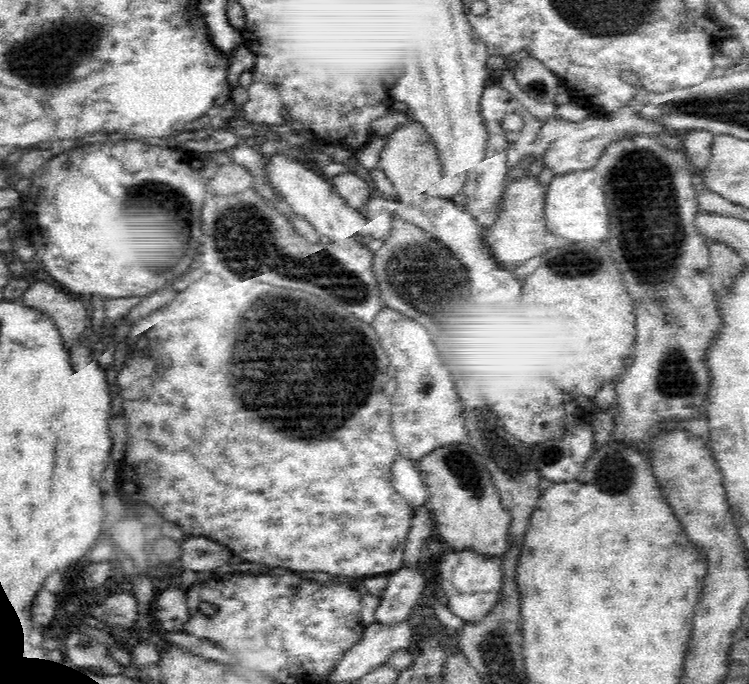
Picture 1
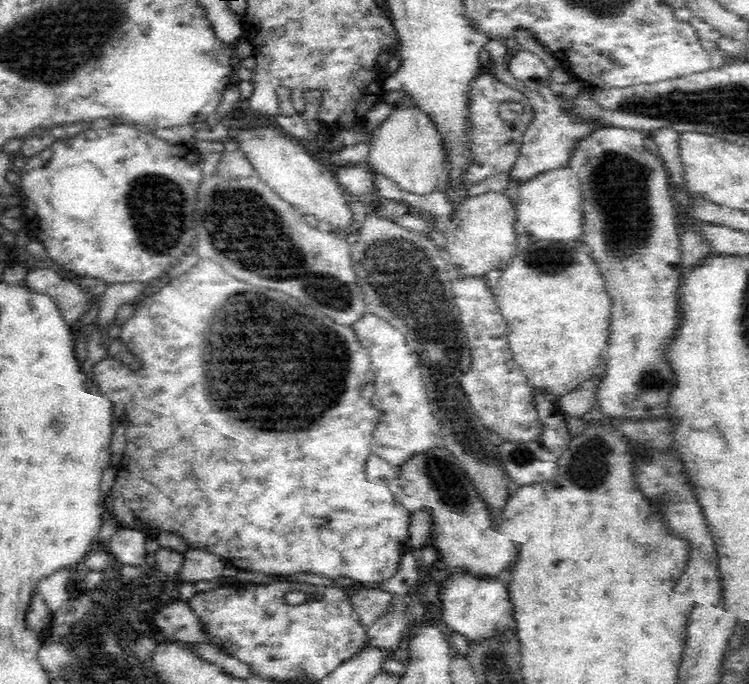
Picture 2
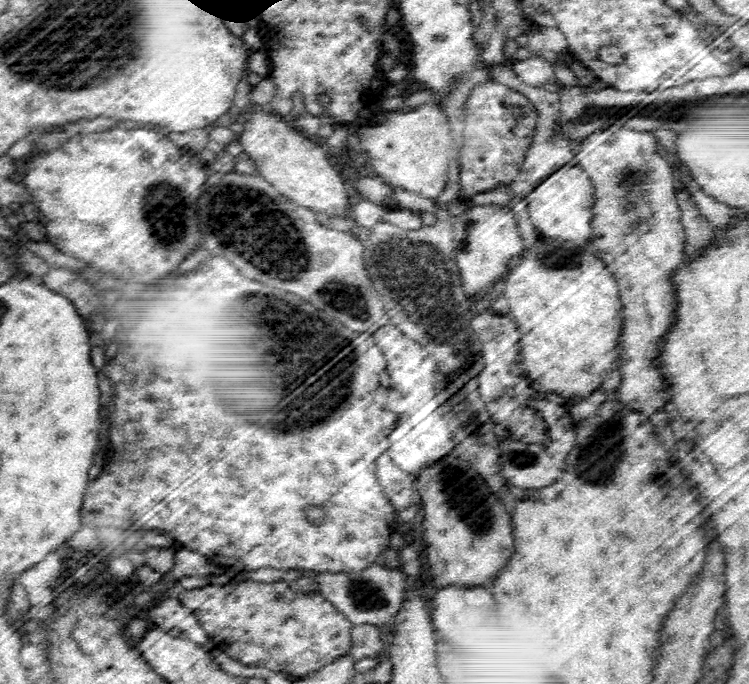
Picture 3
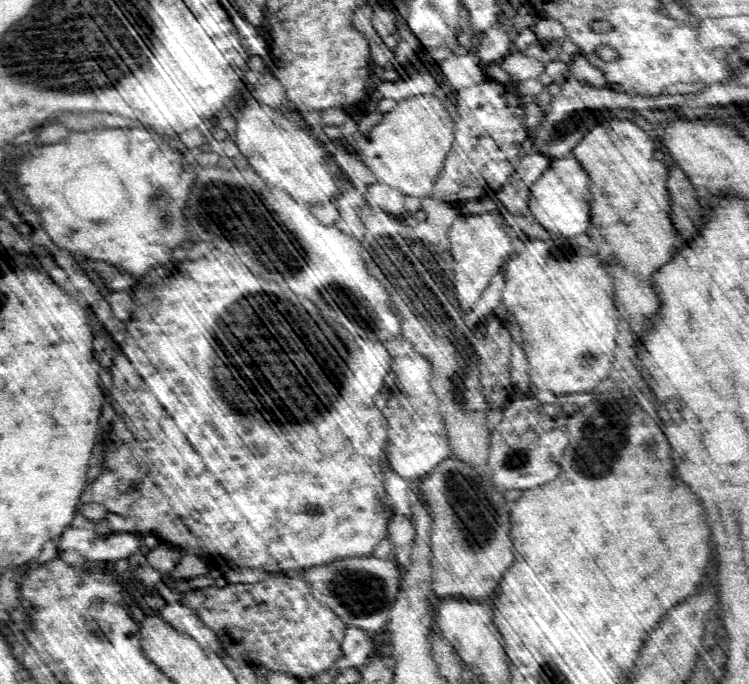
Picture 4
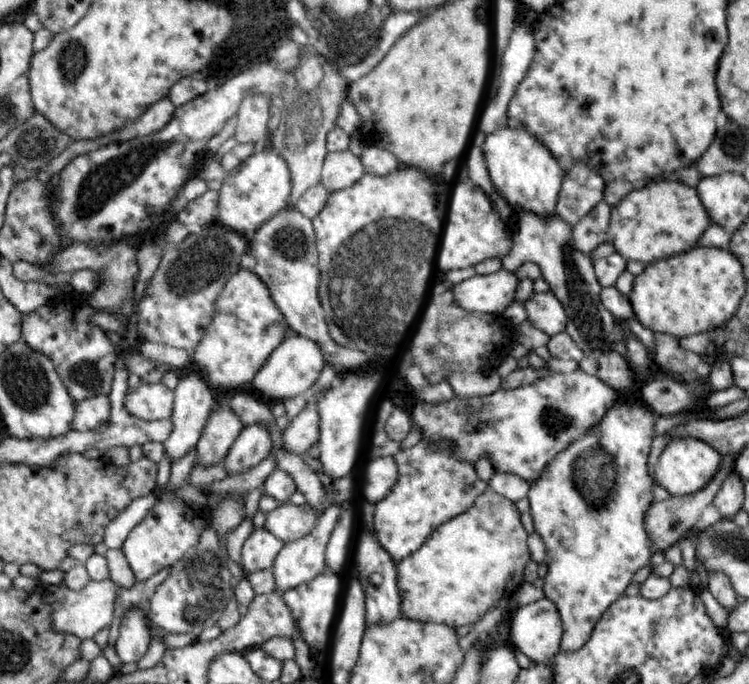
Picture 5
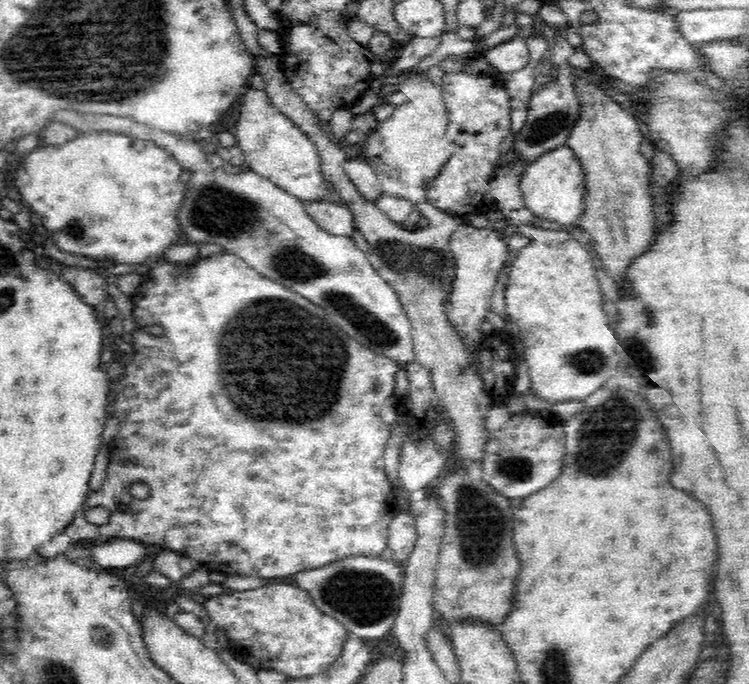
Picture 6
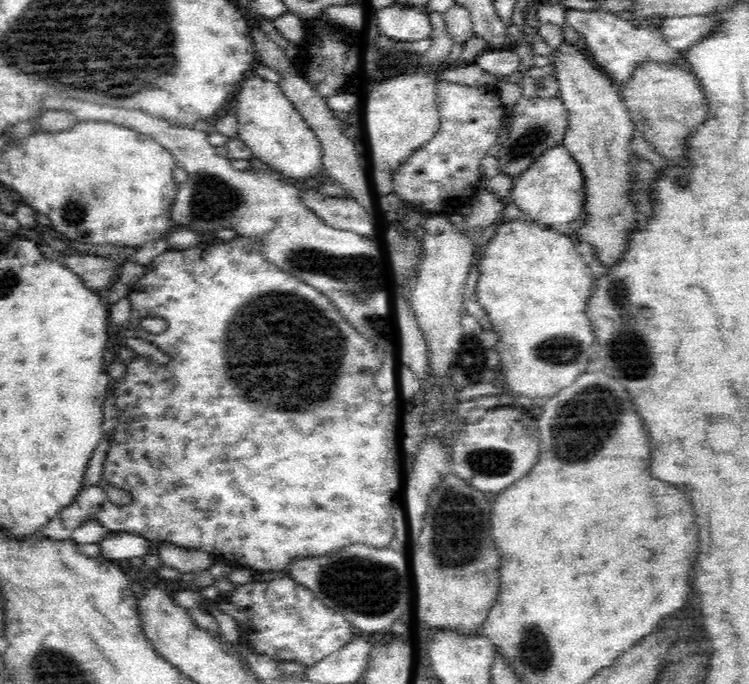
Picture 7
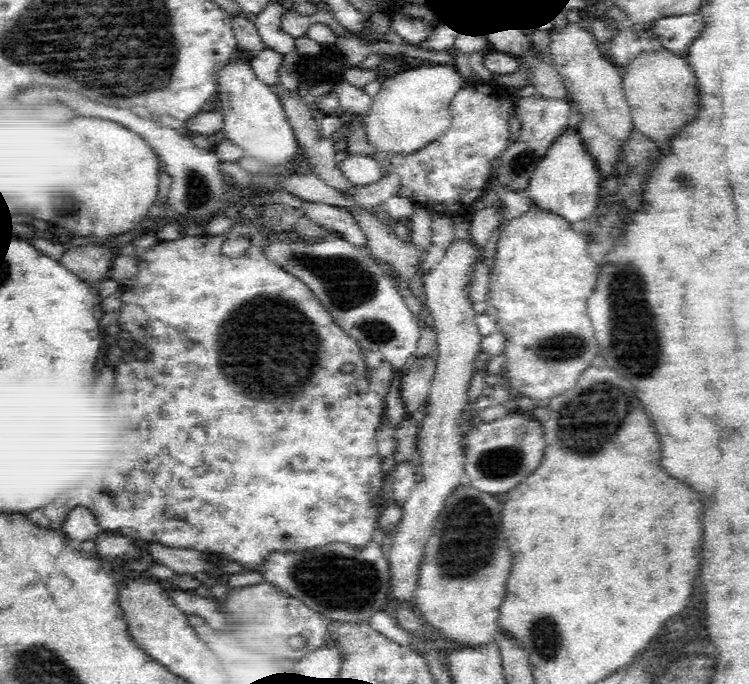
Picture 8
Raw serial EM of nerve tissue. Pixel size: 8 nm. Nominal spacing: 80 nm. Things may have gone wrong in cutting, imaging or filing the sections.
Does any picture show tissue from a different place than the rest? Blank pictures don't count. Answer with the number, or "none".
5

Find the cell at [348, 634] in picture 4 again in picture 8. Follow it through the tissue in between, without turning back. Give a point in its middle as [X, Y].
[322, 668]

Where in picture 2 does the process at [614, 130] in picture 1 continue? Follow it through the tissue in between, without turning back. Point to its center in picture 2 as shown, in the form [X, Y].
[547, 144]

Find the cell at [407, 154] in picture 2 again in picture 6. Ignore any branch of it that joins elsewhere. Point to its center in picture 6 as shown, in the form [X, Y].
[406, 151]

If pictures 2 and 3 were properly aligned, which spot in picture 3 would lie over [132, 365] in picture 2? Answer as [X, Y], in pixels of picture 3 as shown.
[144, 369]

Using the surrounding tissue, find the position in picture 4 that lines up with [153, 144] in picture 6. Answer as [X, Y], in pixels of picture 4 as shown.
[147, 137]

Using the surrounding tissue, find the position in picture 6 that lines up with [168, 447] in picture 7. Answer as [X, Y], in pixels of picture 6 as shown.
[165, 454]

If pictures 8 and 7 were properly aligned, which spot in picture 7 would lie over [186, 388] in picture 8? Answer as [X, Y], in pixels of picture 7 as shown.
[195, 388]

